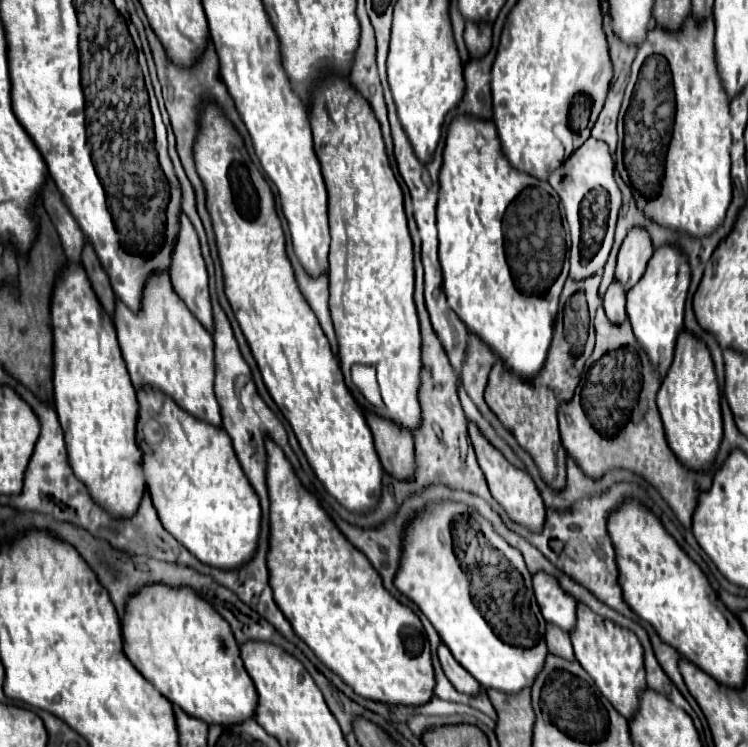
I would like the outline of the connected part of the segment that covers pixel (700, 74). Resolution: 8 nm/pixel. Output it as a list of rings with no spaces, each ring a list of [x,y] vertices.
[[[693,15],[687,17],[685,25],[681,29],[677,29],[675,33],[667,31],[667,29],[661,29],[661,27],[655,27],[653,31],[647,33],[647,39],[641,43],[641,47],[637,49],[637,57],[633,61],[633,71],[639,71],[641,67],[641,61],[645,61],[645,57],[649,53],[661,53],[667,61],[669,61],[669,67],[673,69],[673,83],[675,83],[675,125],[673,125],[673,137],[669,141],[669,153],[665,155],[665,177],[661,179],[661,189],[657,193],[657,197],[649,197],[649,201],[645,201],[645,215],[651,217],[653,221],[661,223],[661,225],[667,225],[671,229],[679,229],[679,231],[687,231],[695,237],[703,237],[703,235],[709,235],[711,231],[715,231],[721,223],[723,223],[723,217],[727,213],[727,207],[731,203],[731,175],[729,175],[729,169],[731,169],[731,161],[729,161],[729,149],[731,149],[731,131],[729,131],[729,121],[731,121],[731,115],[729,115],[729,95],[725,93],[723,89],[723,83],[721,83],[721,77],[719,77],[719,71],[717,71],[717,61],[713,57],[713,15],[709,15],[705,21],[695,21]]]

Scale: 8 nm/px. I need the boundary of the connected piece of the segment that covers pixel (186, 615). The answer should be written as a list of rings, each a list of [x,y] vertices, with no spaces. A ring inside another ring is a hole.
[[[145,585],[139,587],[125,605],[125,615],[121,619],[121,635],[123,635],[123,651],[127,659],[139,669],[139,673],[171,703],[179,705],[185,713],[203,719],[205,723],[219,723],[231,725],[235,721],[247,719],[255,711],[257,693],[253,687],[251,677],[247,675],[239,645],[233,637],[229,623],[201,599],[191,587],[187,585]]]

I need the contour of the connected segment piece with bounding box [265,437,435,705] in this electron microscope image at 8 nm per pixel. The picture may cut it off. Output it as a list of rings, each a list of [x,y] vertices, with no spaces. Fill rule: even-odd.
[[[265,441],[265,449],[267,449],[267,485],[269,485],[269,501],[271,501],[271,509],[269,509],[269,551],[267,551],[267,565],[269,565],[269,585],[273,589],[273,599],[277,601],[279,609],[285,613],[285,617],[289,617],[289,623],[293,625],[295,633],[315,651],[315,655],[329,667],[333,669],[347,685],[353,687],[355,693],[359,693],[361,697],[373,699],[373,701],[385,701],[391,705],[421,705],[425,701],[429,701],[433,697],[433,685],[435,685],[435,677],[433,677],[433,667],[431,667],[431,655],[429,655],[429,641],[425,641],[425,629],[419,621],[419,617],[407,607],[401,605],[381,583],[379,573],[373,569],[373,565],[369,563],[369,559],[357,551],[347,537],[337,529],[337,525],[329,519],[329,515],[325,513],[325,509],[319,505],[319,501],[303,487],[303,483],[299,481],[299,477],[295,475],[291,463],[287,461],[285,453],[281,451],[279,445],[275,445],[273,441]]]

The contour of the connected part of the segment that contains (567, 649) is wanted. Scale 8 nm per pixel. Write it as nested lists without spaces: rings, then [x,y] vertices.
[[[547,623],[545,639],[547,639],[547,649],[549,649],[549,653],[557,653],[559,657],[575,659],[571,639],[569,639],[569,635],[567,635],[563,629],[559,629],[559,627],[553,625],[553,623]]]

